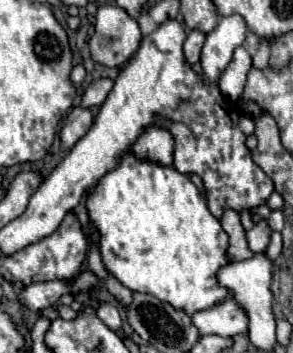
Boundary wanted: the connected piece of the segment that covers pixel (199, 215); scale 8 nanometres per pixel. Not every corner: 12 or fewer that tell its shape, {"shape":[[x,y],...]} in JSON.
{"shape":[[128,153],[88,195],[104,267],[194,315],[232,297],[188,175]]}

